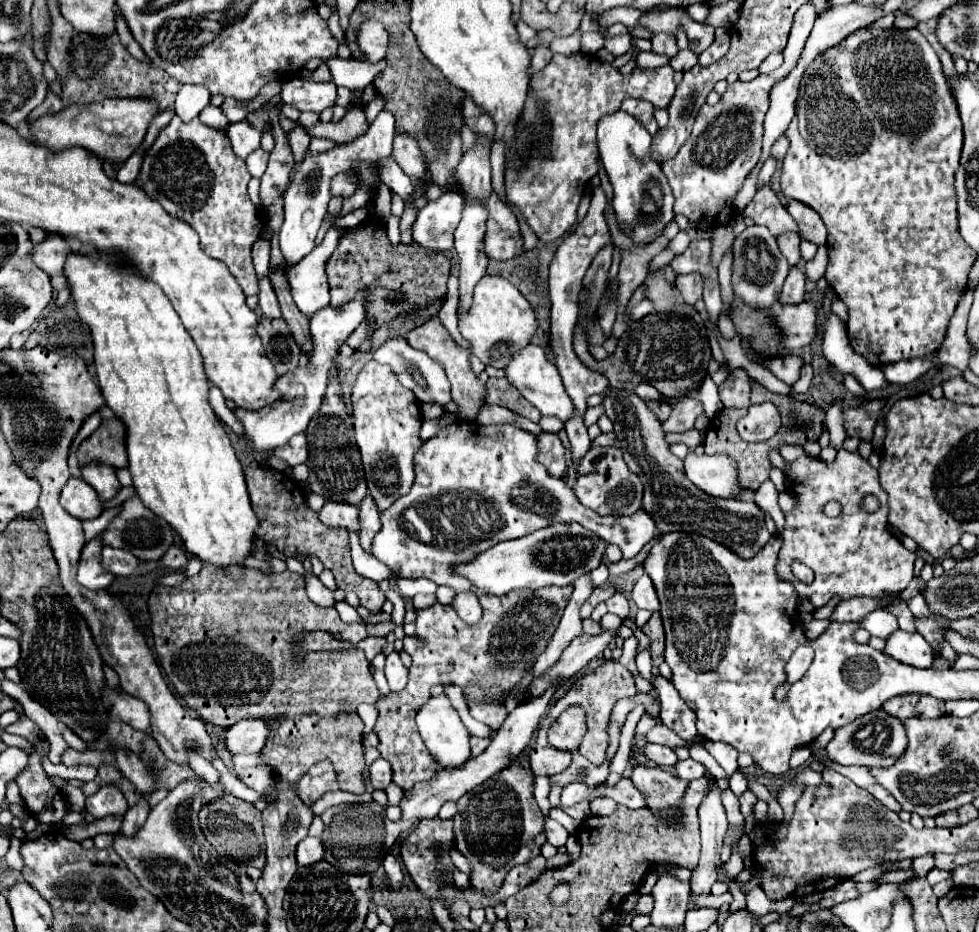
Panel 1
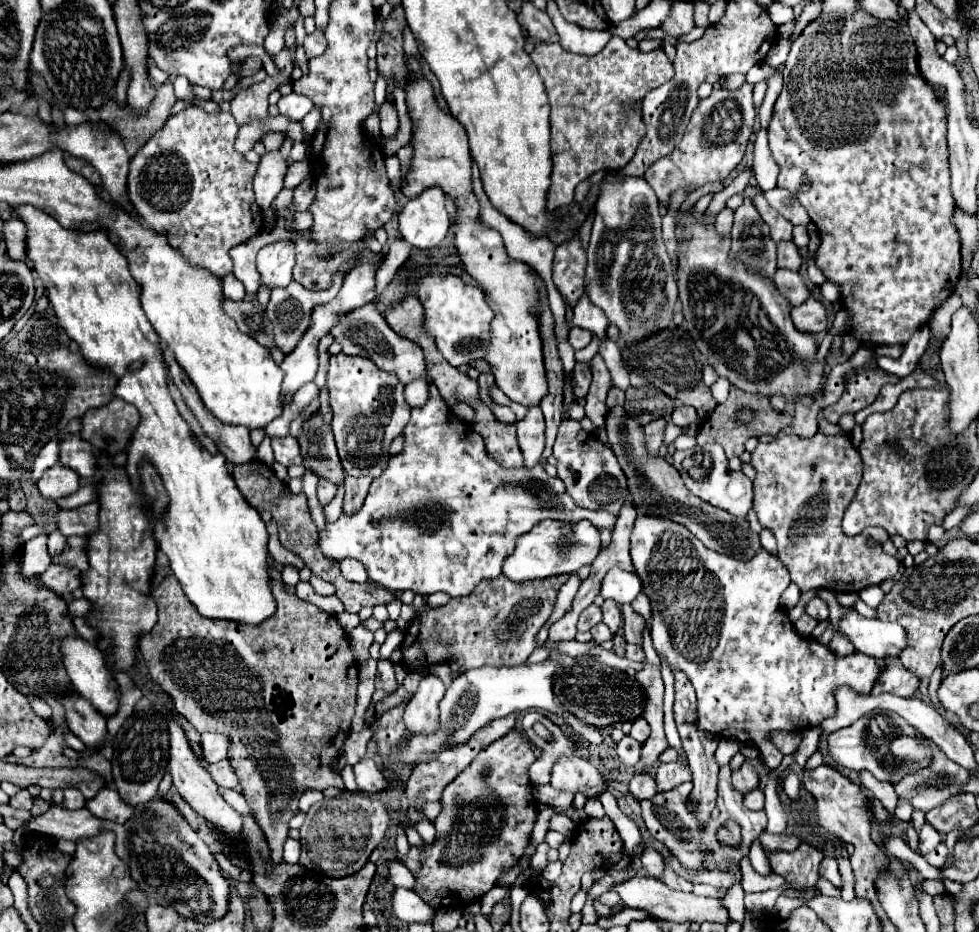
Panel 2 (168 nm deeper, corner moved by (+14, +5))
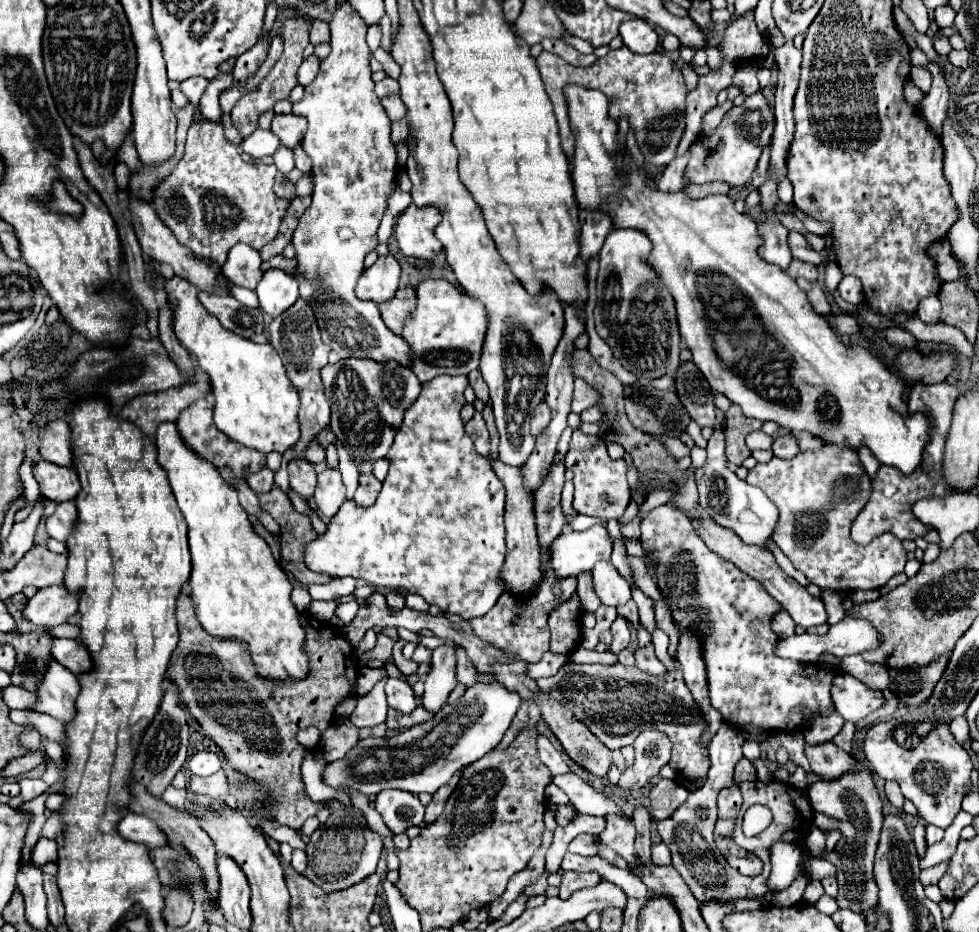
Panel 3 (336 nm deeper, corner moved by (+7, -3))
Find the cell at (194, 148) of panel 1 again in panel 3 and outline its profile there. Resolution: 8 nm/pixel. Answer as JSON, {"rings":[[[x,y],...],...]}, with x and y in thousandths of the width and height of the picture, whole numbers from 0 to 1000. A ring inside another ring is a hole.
{"rings":[[[196,131],[190,150],[188,170],[180,176],[178,185],[159,202],[157,223],[163,236],[180,251],[180,255],[192,264],[200,275],[212,277],[215,281],[229,283],[233,270],[243,260],[255,262],[266,268],[270,262],[278,260],[284,253],[286,238],[292,232],[296,215],[284,212],[278,204],[280,200],[280,178],[255,178],[245,170],[245,161],[229,148],[229,137],[225,131]]]}

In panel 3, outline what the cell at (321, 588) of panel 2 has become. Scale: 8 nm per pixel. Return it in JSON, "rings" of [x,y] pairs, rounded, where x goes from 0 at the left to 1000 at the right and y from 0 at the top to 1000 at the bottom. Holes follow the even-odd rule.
{"rings":[[[358,644],[358,646],[353,646],[353,648],[347,648],[345,652],[343,652],[343,661],[351,667],[351,670],[358,670],[362,663],[364,663],[364,659],[366,659],[366,646],[364,644]]]}

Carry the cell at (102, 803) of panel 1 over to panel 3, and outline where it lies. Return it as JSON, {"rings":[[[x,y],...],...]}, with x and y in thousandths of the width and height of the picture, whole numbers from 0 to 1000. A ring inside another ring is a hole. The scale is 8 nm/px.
{"rings":[[[135,871],[129,873],[127,880],[123,880],[121,891],[123,891],[123,895],[127,899],[143,903],[153,912],[174,906],[172,897],[159,886],[159,882],[149,878],[149,876],[145,876],[145,873],[135,873]]]}

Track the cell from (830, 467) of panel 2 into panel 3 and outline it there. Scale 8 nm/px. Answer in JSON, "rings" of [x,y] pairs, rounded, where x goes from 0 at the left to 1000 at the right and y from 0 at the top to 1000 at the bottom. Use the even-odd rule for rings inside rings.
{"rings":[[[840,479],[834,485],[817,485],[809,494],[789,491],[784,498],[772,498],[764,511],[762,517],[768,521],[774,521],[780,526],[780,530],[795,543],[797,547],[797,560],[793,564],[793,577],[791,582],[795,588],[807,599],[807,603],[823,616],[823,620],[834,627],[840,633],[858,633],[858,635],[870,635],[870,633],[891,633],[901,631],[913,616],[923,614],[925,605],[925,590],[921,586],[921,579],[913,573],[905,571],[893,577],[887,586],[872,584],[868,577],[868,567],[874,554],[885,543],[889,530],[891,530],[891,515],[885,509],[876,485],[868,481],[856,481],[856,479]]]}

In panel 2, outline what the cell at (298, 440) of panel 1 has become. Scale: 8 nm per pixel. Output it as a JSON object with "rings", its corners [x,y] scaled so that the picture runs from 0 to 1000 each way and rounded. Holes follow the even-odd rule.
{"rings":[[[279,468],[277,470],[277,479],[279,479],[281,496],[285,496],[289,500],[299,500],[299,498],[307,498],[309,496],[301,468],[289,468],[289,470]]]}

